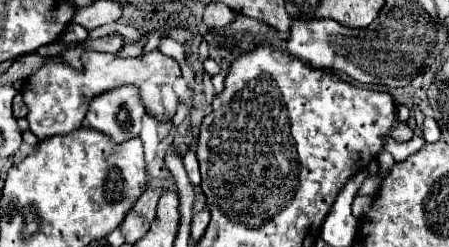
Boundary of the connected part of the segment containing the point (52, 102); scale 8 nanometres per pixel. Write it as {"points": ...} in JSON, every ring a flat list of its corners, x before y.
{"points":[[154,50,142,58,130,58,122,60,114,54,102,54,102,52,86,52,82,58,82,68,62,66,60,60,48,62,38,72,34,72,26,84,22,86,22,98,28,108,28,124,30,132,38,138,50,138,56,134,68,134,82,126,82,120,88,110,90,98,118,88,122,84,136,84,142,94,142,102,148,112,152,112,160,122,172,118,176,114,178,96,172,90,174,80,180,76,180,66,174,58,164,56,160,50]]}

